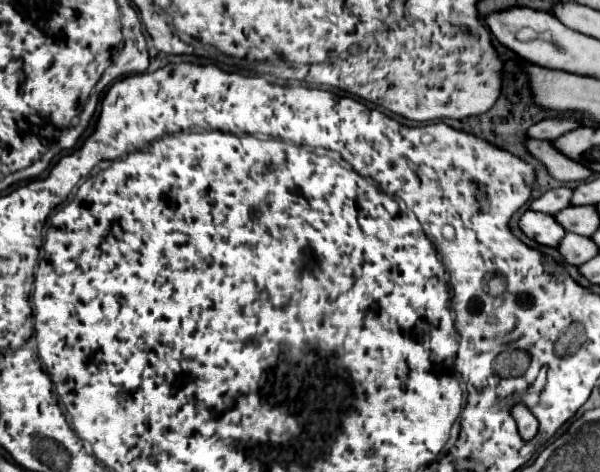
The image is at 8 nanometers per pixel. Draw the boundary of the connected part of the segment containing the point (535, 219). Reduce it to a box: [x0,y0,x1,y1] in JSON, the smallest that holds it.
[520,210,566,246]

